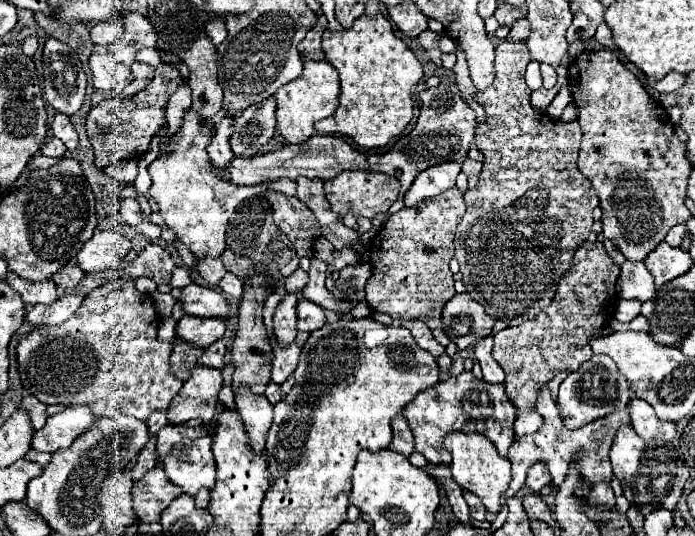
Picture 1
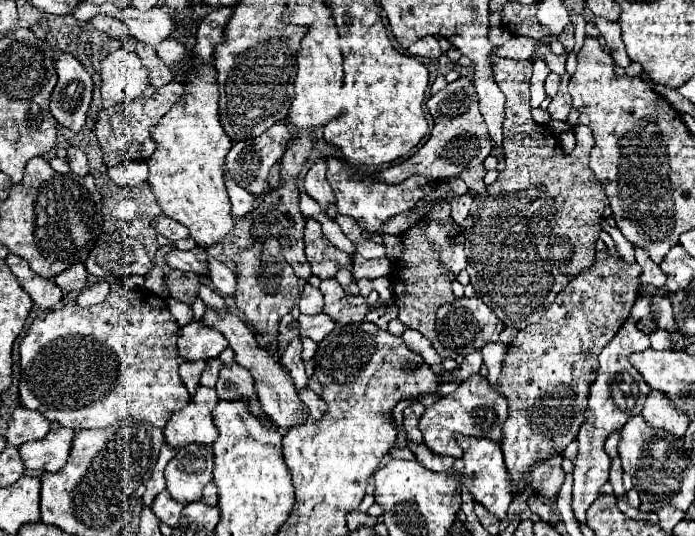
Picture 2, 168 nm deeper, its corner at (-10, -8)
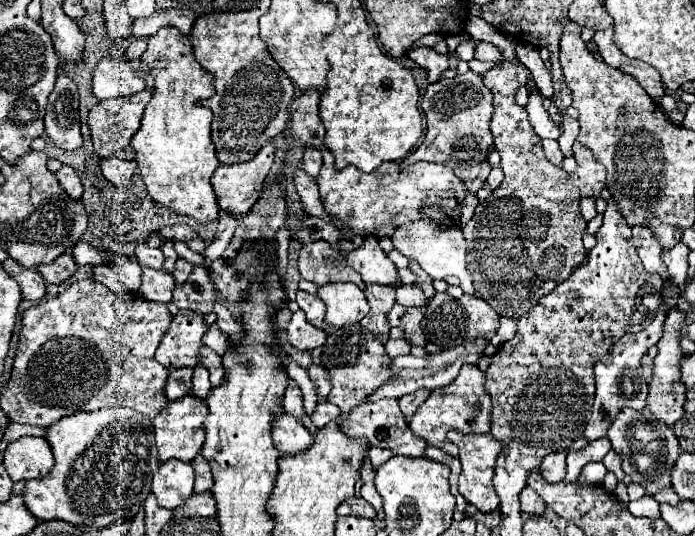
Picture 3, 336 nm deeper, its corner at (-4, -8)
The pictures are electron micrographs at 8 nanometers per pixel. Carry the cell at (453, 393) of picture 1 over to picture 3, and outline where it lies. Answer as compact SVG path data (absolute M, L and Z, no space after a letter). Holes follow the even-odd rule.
M464 364L452 384L434 390L430 398L420 404L414 418L410 420L410 430L422 440L426 440L430 446L436 446L446 454L456 456L456 444L452 444L446 438L446 434L450 430L462 434L488 434L490 418L492 418L492 406L490 406L490 396L484 392L484 372L480 372L476 366Z

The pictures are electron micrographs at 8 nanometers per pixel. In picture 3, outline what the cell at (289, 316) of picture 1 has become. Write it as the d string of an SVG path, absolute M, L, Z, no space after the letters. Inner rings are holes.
M288 378L288 386L286 386L286 394L282 398L282 408L288 414L294 414L298 420L304 416L304 406L302 406L302 392L298 388L298 384Z

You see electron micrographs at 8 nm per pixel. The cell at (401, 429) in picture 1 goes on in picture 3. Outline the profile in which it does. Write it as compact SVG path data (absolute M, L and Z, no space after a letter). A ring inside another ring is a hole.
M418 390L418 392L412 392L412 394L402 396L402 398L400 398L400 410L402 410L404 418L412 420L414 412L418 410L418 406L420 406L428 396L430 396L430 392L428 392L428 390Z

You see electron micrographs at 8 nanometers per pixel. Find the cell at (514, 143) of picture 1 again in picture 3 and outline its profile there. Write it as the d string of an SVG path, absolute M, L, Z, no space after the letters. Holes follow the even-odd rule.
M506 60L494 68L490 68L482 78L484 84L494 94L494 116L490 122L490 130L494 136L494 146L502 160L504 180L502 184L490 192L490 196L482 202L478 202L474 216L466 226L462 228L466 246L468 246L468 270L474 280L476 294L486 300L496 314L520 320L526 316L534 304L546 294L550 294L560 282L564 282L576 266L580 266L586 258L586 248L582 246L582 236L586 234L586 220L580 214L580 200L586 198L600 198L600 192L606 186L606 170L594 160L592 152L580 144L574 142L574 158L576 158L576 172L570 174L562 170L560 166L554 166L548 162L548 158L542 152L542 140L534 134L526 108L520 108L516 104L516 92L520 86L526 86L530 76L530 70L516 60Z

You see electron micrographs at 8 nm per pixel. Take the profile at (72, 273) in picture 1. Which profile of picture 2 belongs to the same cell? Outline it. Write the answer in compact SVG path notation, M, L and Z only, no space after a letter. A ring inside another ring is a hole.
M74 264L70 266L68 270L60 272L58 276L54 276L54 282L64 290L64 292L80 292L84 286L86 286L86 278L88 278L88 272L84 268L84 264Z

